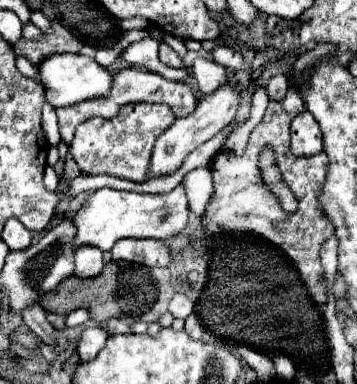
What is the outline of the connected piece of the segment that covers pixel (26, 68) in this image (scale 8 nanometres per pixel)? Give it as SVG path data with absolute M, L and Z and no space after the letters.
M17 58L17 68L21 70L21 74L23 74L23 76L27 76L27 78L31 78L31 80L39 82L39 84L45 88L45 84L41 82L41 76L39 76L37 68L35 68L33 64L29 64L29 62L27 62L27 58Z

